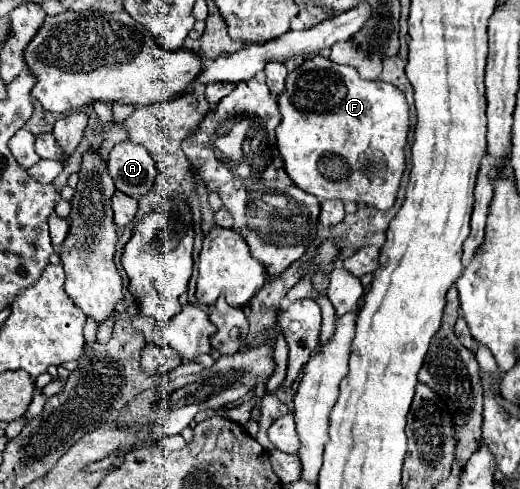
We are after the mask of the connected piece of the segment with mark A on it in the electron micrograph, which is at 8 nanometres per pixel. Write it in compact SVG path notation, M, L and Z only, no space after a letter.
M124 140L118 142L110 152L108 174L120 192L140 198L156 180L156 162L142 144Z

